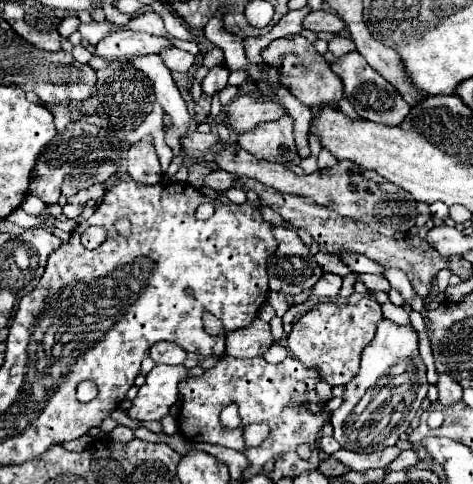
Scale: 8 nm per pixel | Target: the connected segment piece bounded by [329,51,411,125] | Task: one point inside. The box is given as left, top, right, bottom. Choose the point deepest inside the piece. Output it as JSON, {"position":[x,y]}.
{"position":[373,98]}

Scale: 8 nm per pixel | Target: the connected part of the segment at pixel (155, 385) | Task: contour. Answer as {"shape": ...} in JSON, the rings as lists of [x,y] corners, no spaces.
{"shape":[[[157,365],[143,387],[139,387],[131,409],[127,409],[129,419],[135,421],[161,421],[169,415],[171,405],[177,403],[177,385],[187,377],[183,365]]]}

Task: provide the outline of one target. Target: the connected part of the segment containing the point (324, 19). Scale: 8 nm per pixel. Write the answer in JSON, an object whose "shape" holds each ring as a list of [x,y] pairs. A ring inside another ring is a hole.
{"shape":[[[311,11],[305,19],[303,19],[303,29],[309,31],[329,31],[329,33],[341,33],[345,31],[345,21],[329,11]]]}

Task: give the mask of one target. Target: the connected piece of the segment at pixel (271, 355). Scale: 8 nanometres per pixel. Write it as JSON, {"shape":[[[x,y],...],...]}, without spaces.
{"shape":[[[273,344],[271,349],[269,349],[263,357],[265,357],[269,363],[281,363],[283,359],[287,359],[288,355],[289,352],[285,347],[279,344]]]}

